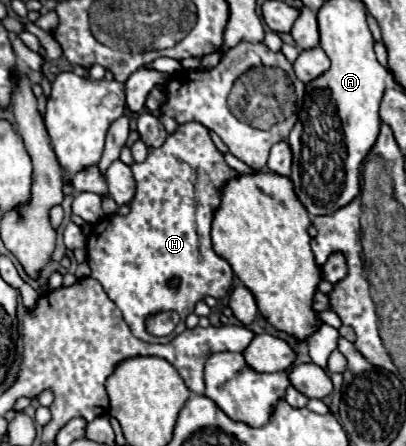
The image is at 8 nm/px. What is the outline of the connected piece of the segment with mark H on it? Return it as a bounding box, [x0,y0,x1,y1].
[87,123,237,343]

